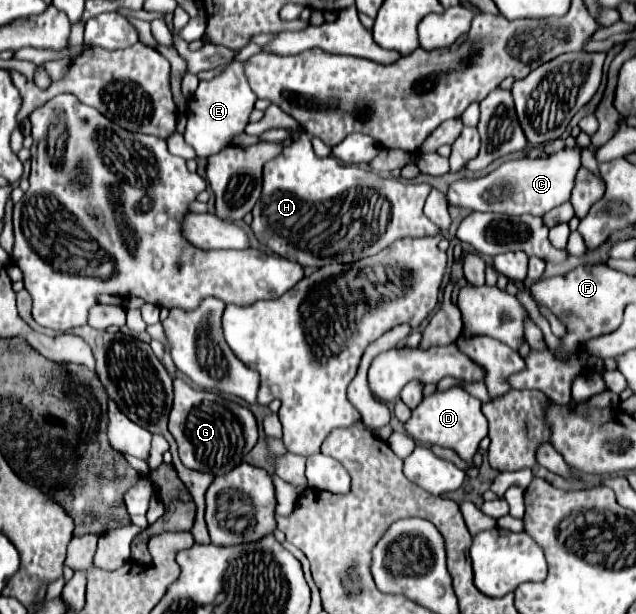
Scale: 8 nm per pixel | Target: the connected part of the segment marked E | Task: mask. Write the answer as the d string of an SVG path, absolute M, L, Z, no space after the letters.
M233 61L217 77L209 81L201 81L197 91L191 95L187 105L185 141L195 149L197 157L207 159L209 155L219 153L221 149L229 147L233 135L245 131L245 125L249 123L249 113L253 111L255 101L257 101L257 95L251 91L245 79L245 63Z

